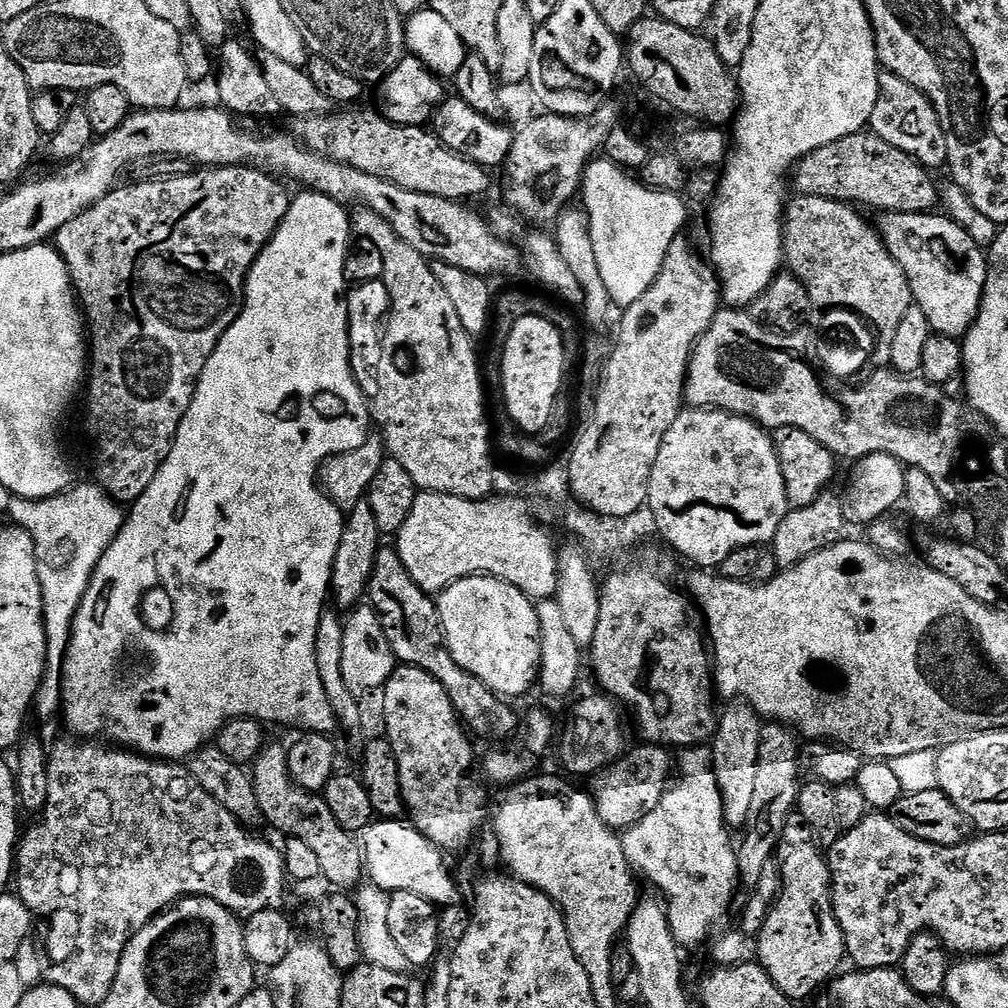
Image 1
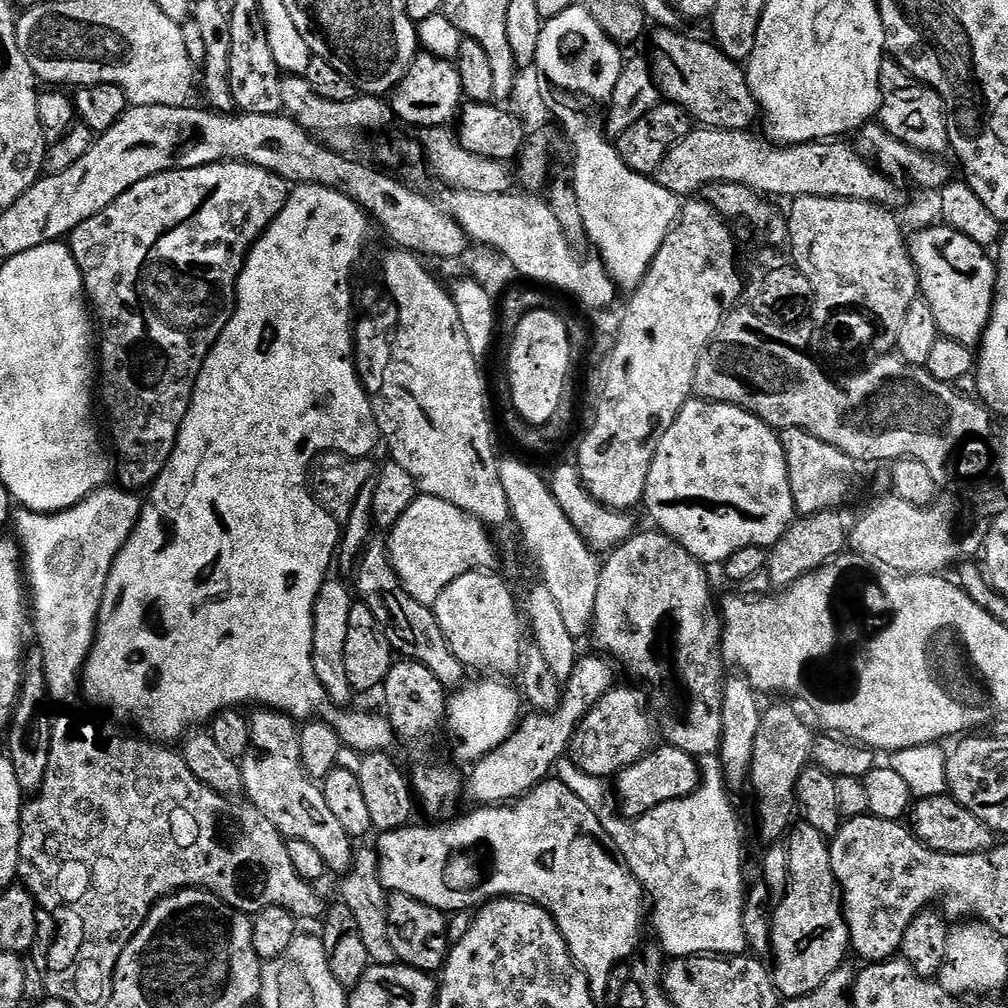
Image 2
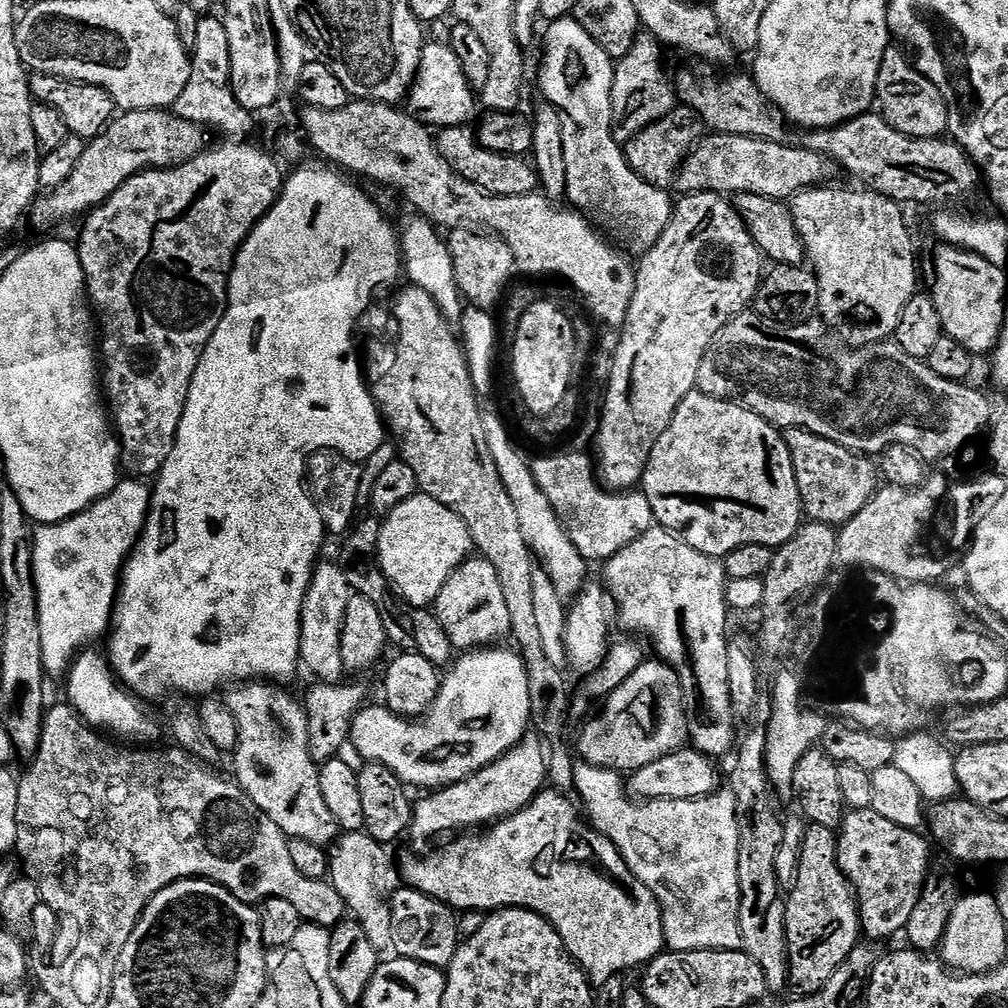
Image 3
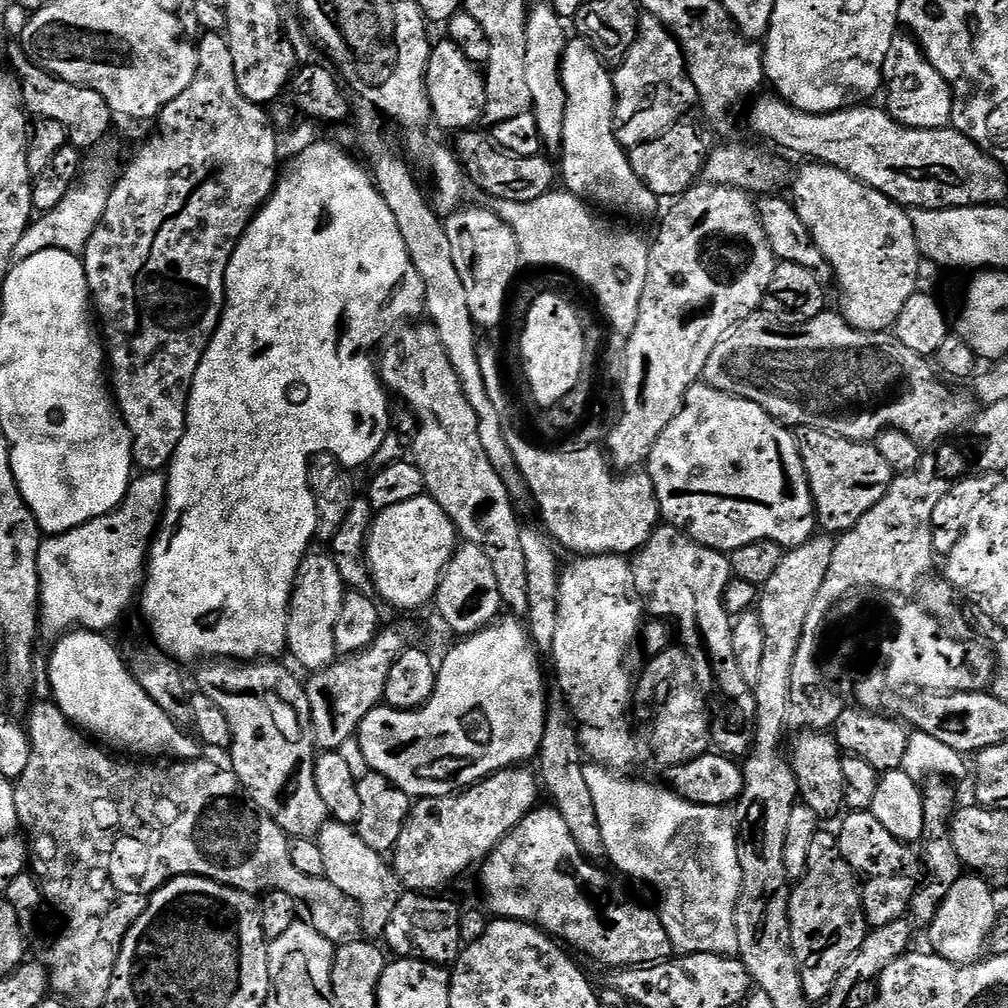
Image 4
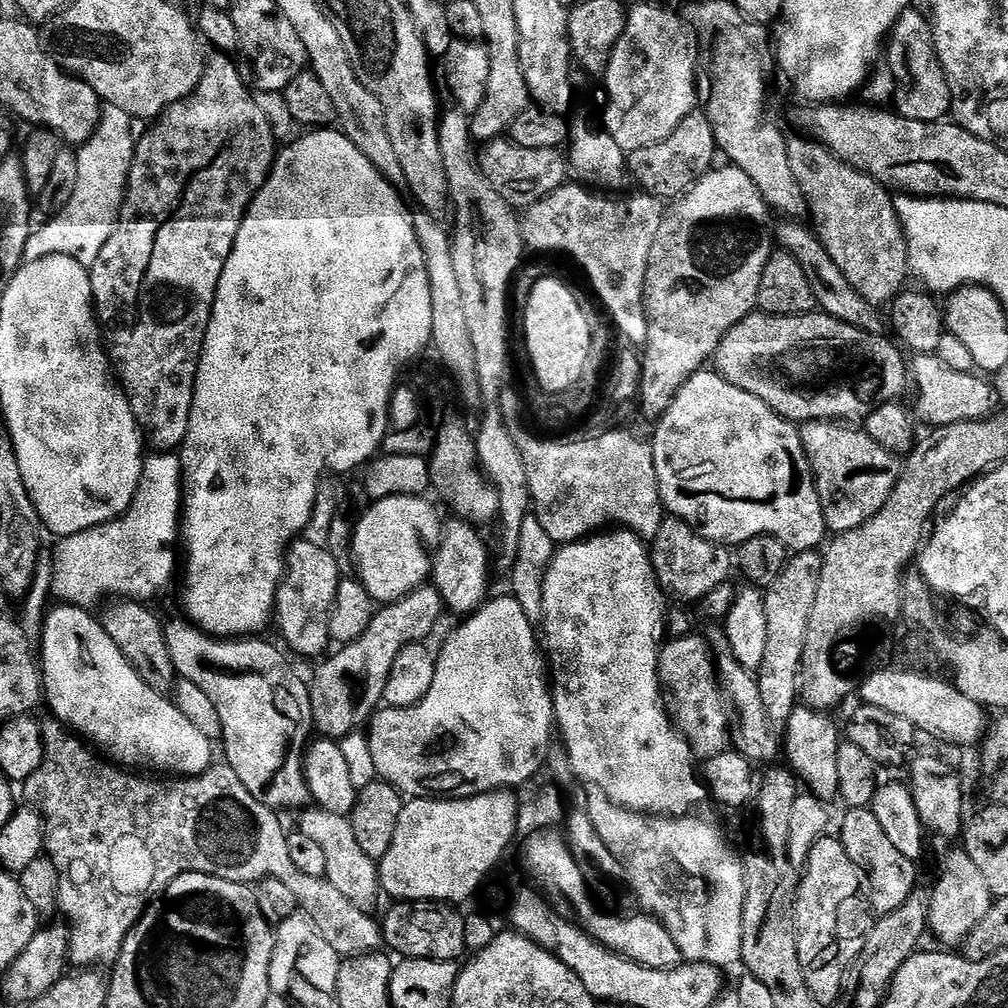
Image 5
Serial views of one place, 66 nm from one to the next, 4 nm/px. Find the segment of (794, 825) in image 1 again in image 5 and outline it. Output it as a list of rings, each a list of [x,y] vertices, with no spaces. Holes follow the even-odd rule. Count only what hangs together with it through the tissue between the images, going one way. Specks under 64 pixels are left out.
[[[825,834],[814,842],[809,858],[802,869],[800,887],[796,889],[796,937],[798,938],[798,962],[810,986],[810,994],[817,1005],[831,1006],[840,996],[844,976],[849,966],[862,954],[866,938],[874,923],[872,889],[868,887],[868,876],[846,854],[846,846],[835,835]]]

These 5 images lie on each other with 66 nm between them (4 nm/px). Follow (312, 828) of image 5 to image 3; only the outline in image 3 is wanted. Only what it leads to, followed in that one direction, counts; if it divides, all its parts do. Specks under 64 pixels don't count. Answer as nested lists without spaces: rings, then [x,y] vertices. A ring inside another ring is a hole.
[[[363,830],[343,833],[330,852],[330,882],[344,900],[345,909],[350,913],[351,919],[362,926],[370,946],[377,950],[388,950],[392,947],[390,906],[393,894],[402,884],[394,860],[388,857],[388,852],[385,845],[370,838]]]

